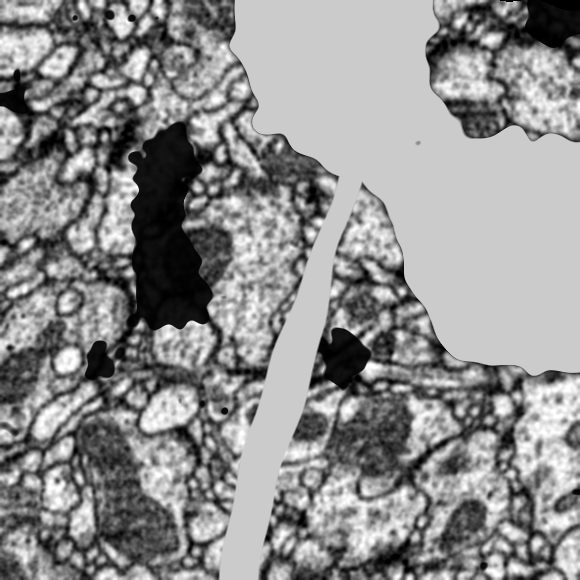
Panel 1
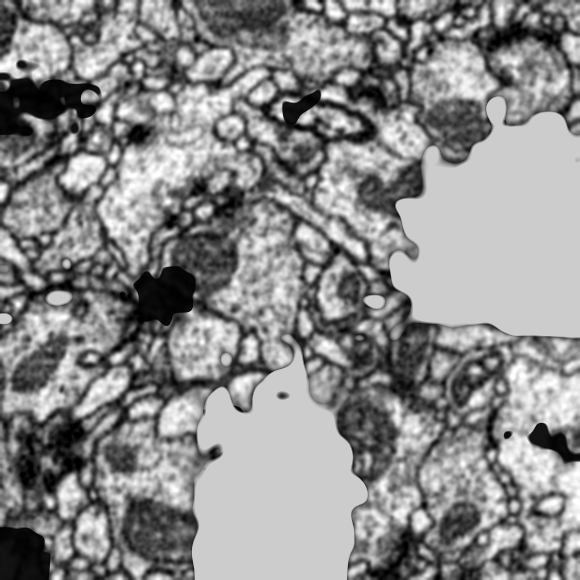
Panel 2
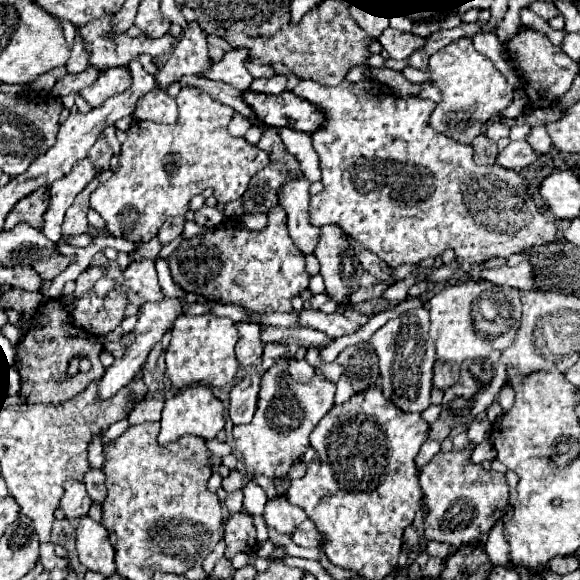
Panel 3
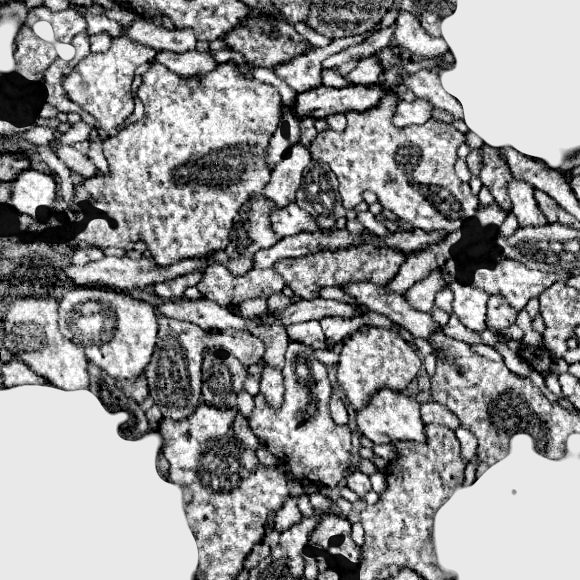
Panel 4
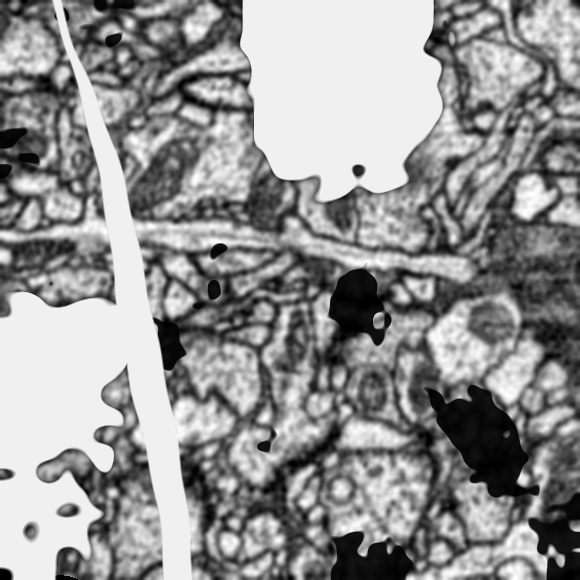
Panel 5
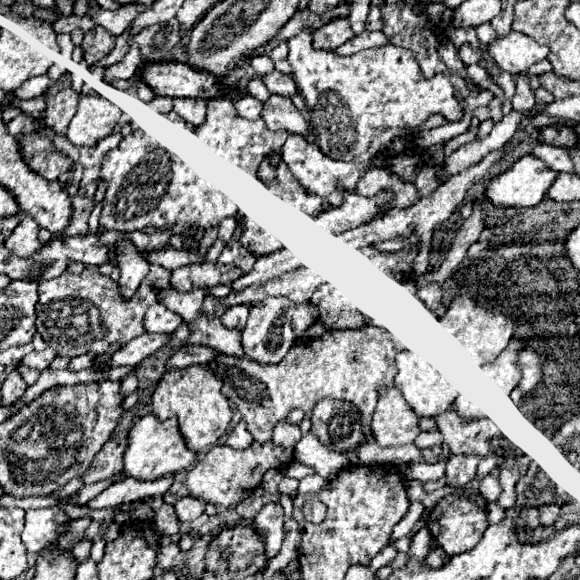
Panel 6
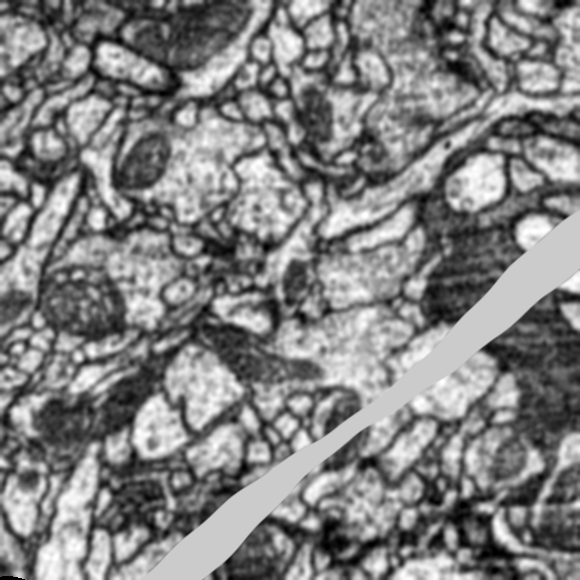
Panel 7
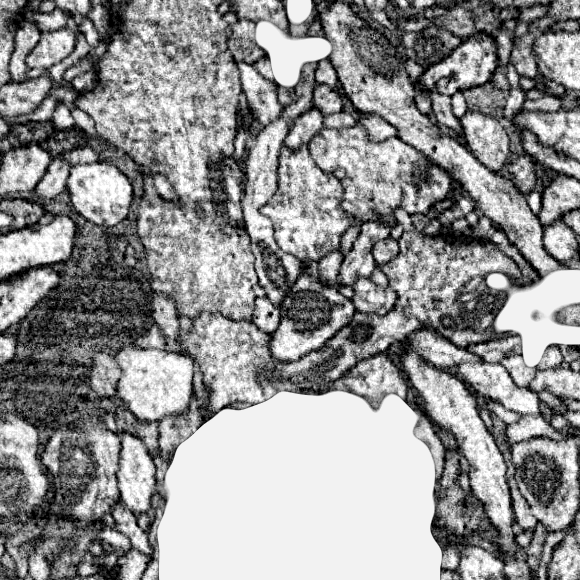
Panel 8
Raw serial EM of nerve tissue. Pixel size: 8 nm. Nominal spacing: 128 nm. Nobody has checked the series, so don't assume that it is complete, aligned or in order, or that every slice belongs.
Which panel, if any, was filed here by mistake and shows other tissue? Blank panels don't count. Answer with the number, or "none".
none

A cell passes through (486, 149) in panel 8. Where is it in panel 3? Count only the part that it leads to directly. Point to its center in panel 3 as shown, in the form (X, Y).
(115, 81)

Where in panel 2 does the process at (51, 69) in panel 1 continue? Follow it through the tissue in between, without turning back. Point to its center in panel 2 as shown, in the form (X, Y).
(93, 60)

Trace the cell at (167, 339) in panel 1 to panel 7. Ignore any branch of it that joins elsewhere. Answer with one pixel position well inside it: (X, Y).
(210, 386)

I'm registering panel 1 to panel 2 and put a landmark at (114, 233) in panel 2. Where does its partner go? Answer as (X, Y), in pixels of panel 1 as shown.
(107, 231)

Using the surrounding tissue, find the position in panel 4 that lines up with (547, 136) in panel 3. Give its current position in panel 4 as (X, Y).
(32, 136)

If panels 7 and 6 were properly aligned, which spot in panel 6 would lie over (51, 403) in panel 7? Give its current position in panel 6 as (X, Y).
(38, 424)

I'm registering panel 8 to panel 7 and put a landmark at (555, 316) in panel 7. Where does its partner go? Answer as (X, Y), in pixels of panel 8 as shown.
(37, 299)

